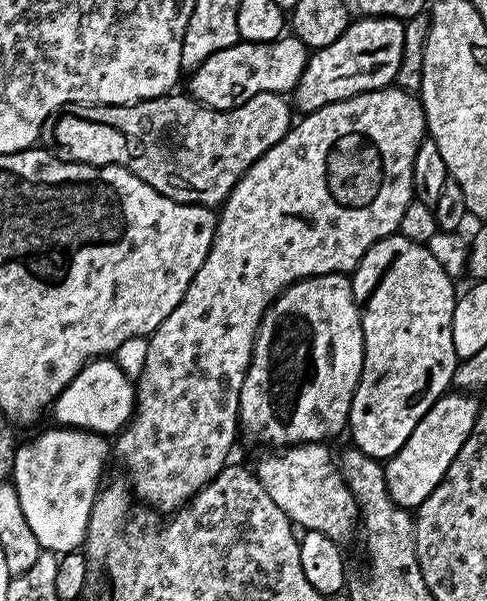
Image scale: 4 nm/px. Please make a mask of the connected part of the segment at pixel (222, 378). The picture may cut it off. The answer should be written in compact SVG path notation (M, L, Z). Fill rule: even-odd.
M388 85L383 90L369 90L363 94L357 94L351 98L345 98L339 102L328 102L319 105L319 110L314 110L302 123L291 125L290 131L284 135L276 144L272 144L272 148L268 148L268 152L264 152L264 156L257 158L253 164L242 174L241 180L230 189L229 196L226 197L225 202L221 203L220 209L216 214L216 221L214 224L214 239L210 245L210 251L208 256L204 260L204 264L196 272L196 276L188 284L188 292L184 292L184 296L180 300L180 304L176 304L176 308L172 308L172 312L166 317L162 323L160 323L154 333L149 335L148 338L148 356L144 356L144 368L140 372L140 376L136 379L136 409L133 418L123 430L113 439L112 442L112 454L120 465L126 469L125 477L128 479L129 485L132 487L133 493L137 495L139 499L147 507L157 508L159 511L166 510L165 512L173 512L178 509L179 506L186 505L190 501L190 497L196 492L200 492L205 486L214 479L219 472L223 470L226 465L231 461L230 449L234 446L234 437L239 437L240 423L238 420L238 405L240 404L240 388L244 384L244 376L246 370L250 367L250 358L254 355L254 335L258 333L258 325L262 323L262 317L264 312L269 306L274 303L274 299L279 294L285 292L289 286L294 282L298 282L301 278L315 278L321 274L344 274L349 275L360 264L360 260L364 256L364 252L368 252L368 248L372 248L372 244L376 244L381 238L387 238L388 235L397 231L400 224L400 216L404 216L404 208L408 208L408 204L415 201L414 197L414 185L412 184L412 164L416 160L416 152L422 141L427 137L428 131L426 129L426 113L422 107L421 101L415 95L409 94L407 90L399 90L393 85Z

